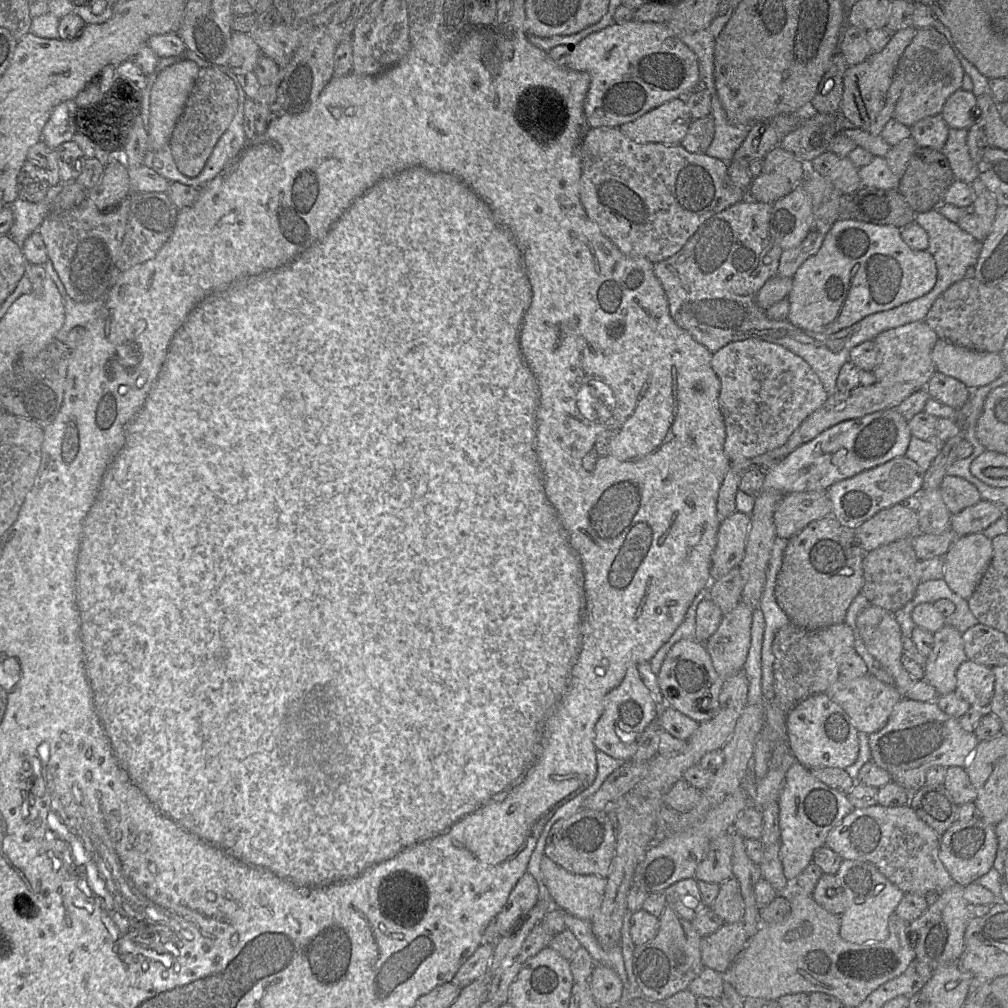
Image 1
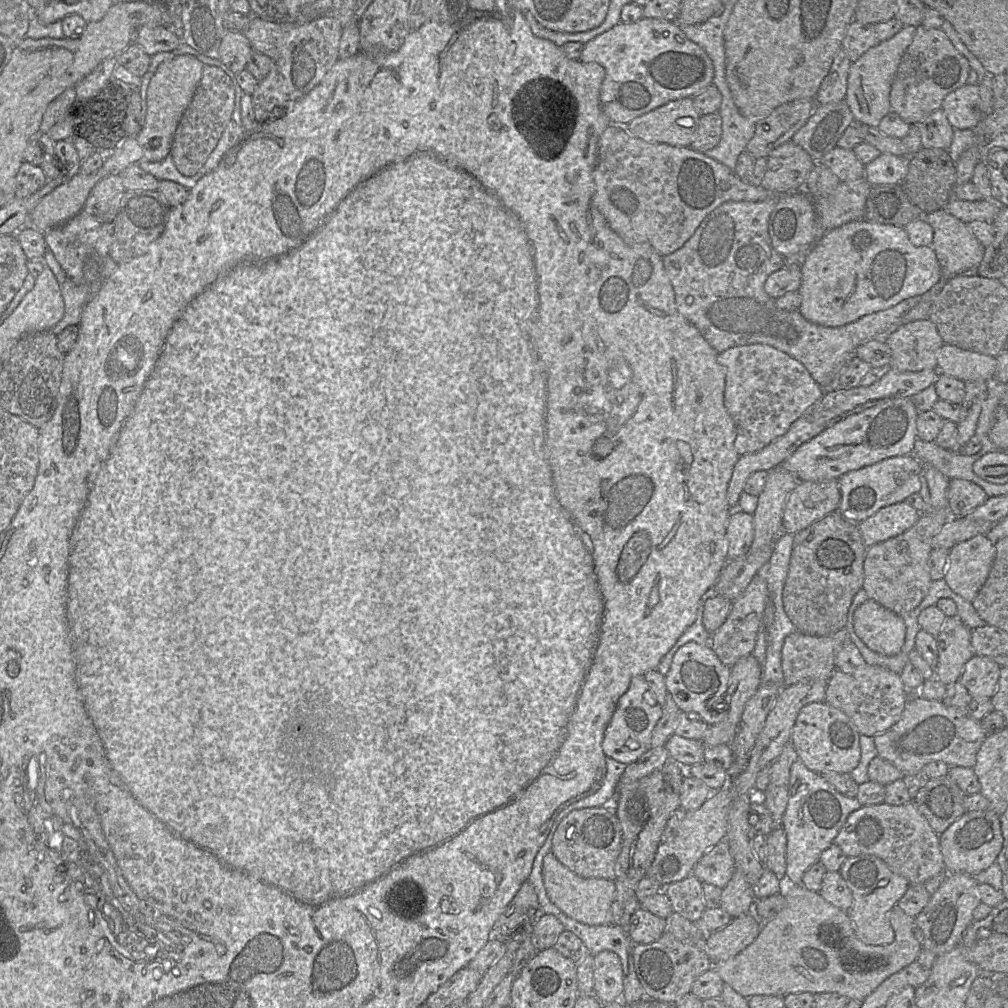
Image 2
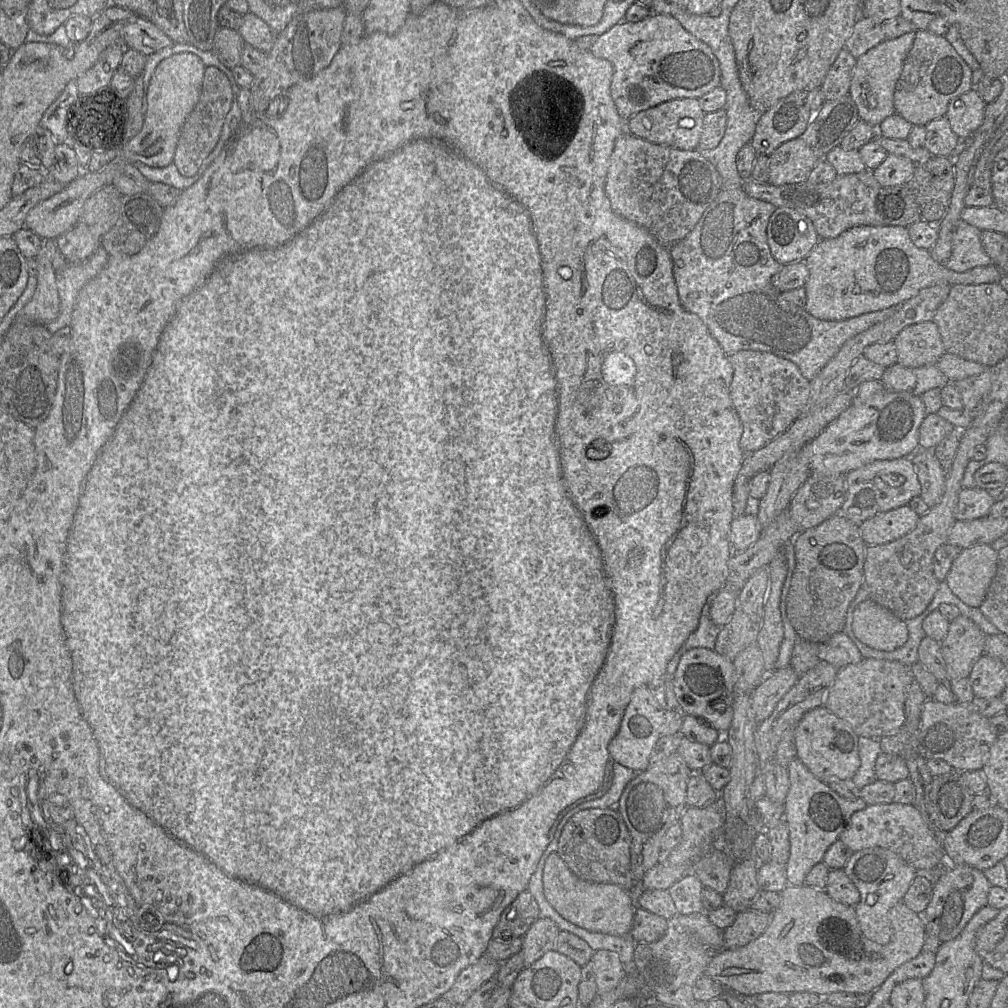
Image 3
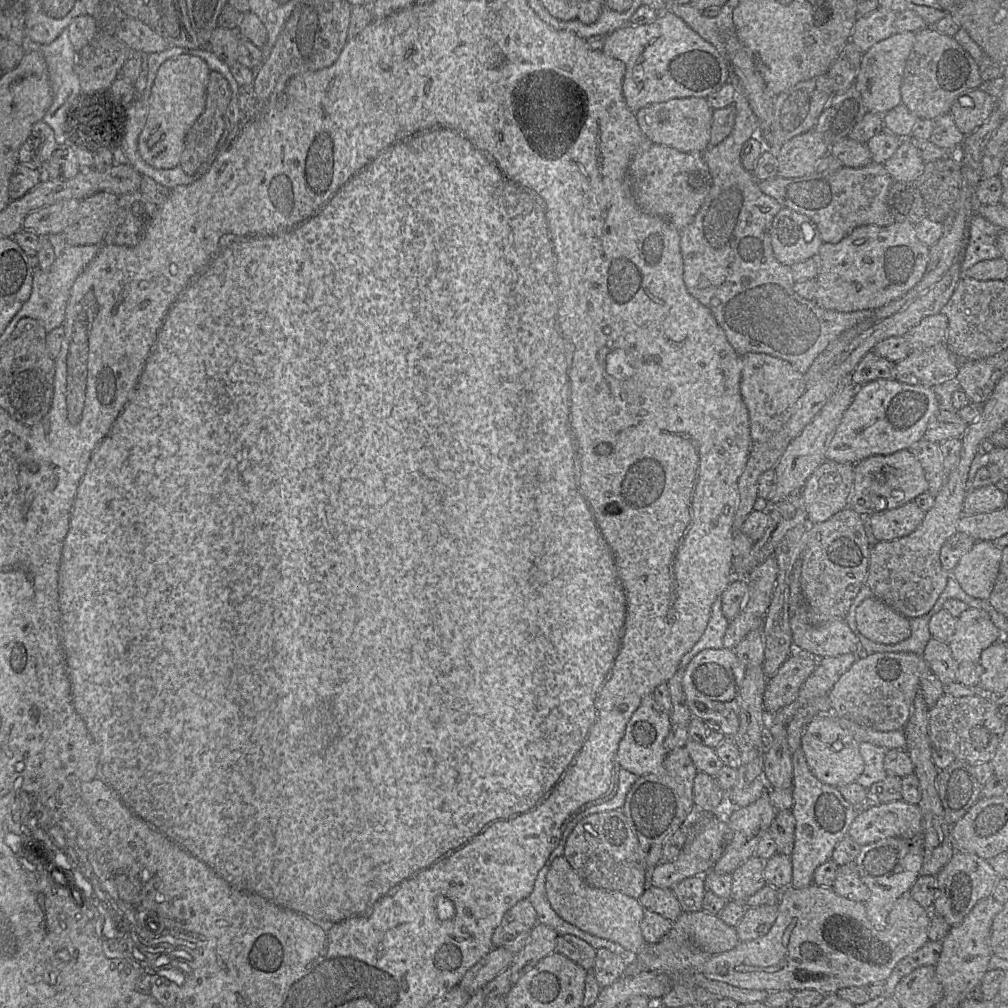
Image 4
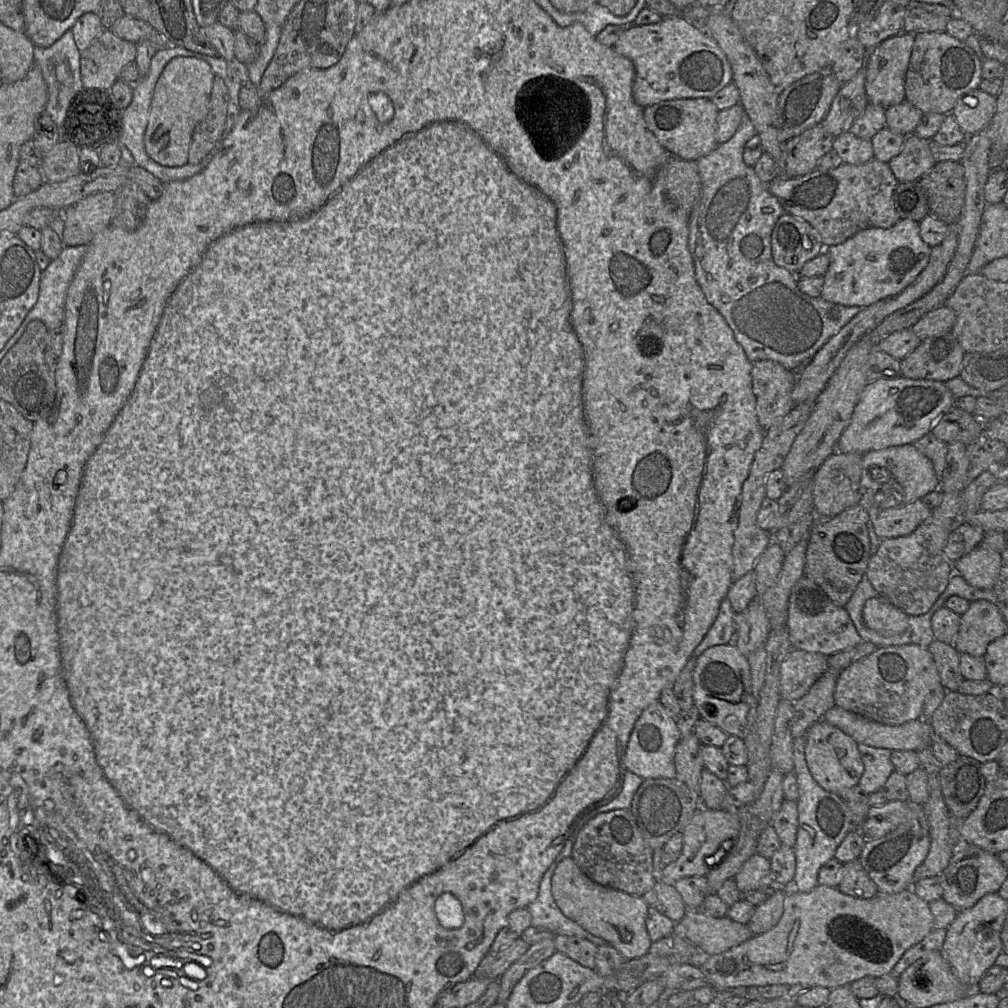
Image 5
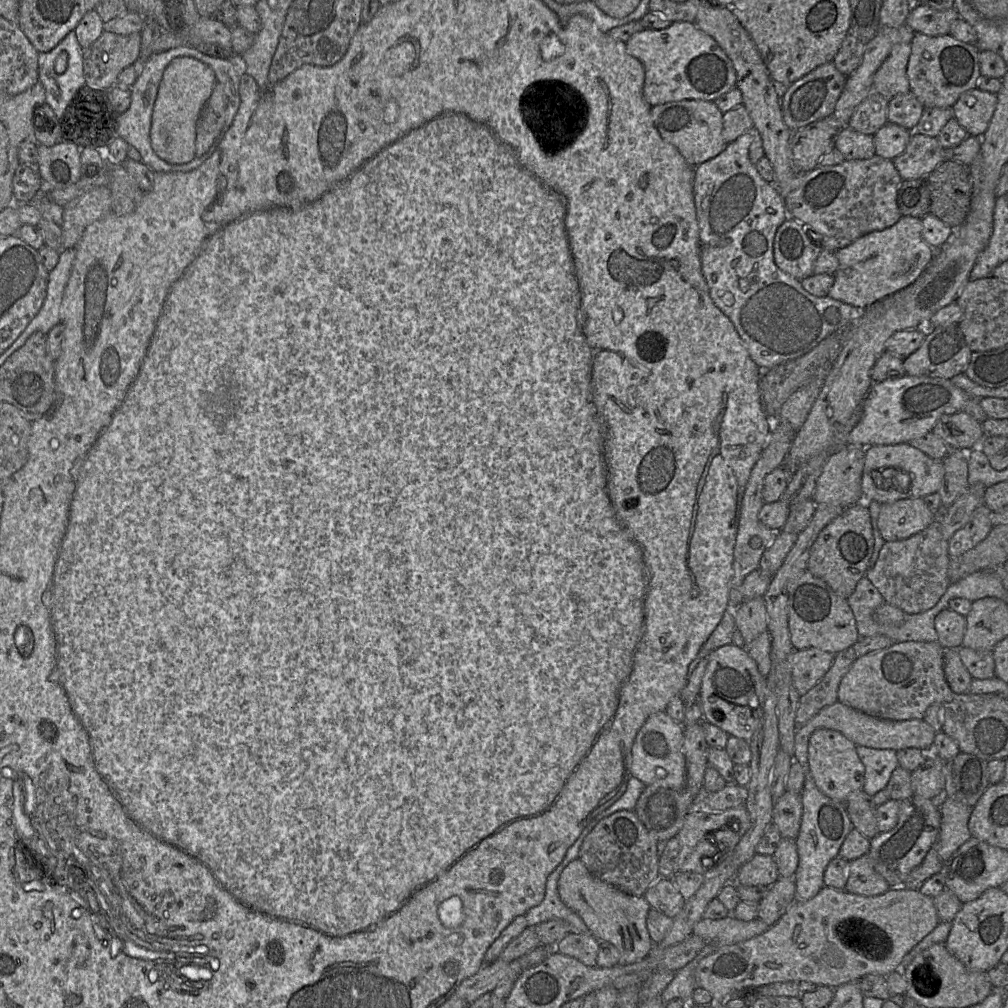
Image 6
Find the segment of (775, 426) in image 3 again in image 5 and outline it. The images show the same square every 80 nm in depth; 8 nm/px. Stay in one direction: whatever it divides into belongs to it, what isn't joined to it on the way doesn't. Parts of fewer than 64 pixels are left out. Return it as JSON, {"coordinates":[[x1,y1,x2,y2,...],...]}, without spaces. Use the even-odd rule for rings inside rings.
{"coordinates":[[760,360,752,363,751,379,757,419,766,431,794,407,792,390,797,372,773,360]]}

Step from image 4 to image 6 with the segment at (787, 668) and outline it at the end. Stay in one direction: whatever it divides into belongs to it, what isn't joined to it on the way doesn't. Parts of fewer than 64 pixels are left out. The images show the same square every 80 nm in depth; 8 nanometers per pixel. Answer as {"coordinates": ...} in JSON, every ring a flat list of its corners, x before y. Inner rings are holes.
{"coordinates":[[816,648,793,650,788,657,792,683,800,696,810,690,827,673,834,655]]}

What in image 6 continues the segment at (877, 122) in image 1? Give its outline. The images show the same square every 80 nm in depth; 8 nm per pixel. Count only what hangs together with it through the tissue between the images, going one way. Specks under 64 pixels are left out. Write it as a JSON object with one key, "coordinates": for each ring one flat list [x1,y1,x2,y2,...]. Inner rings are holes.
{"coordinates":[[899,43,892,47,888,57,873,76,873,92,892,99,909,91,907,65,911,54,911,43]]}

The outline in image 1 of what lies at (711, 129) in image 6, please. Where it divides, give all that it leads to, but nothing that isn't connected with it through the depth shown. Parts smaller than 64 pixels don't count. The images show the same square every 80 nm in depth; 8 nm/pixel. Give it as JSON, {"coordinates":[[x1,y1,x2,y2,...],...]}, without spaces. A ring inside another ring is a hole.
{"coordinates":[[675,98,619,127,636,143,680,145,692,122,685,98]]}

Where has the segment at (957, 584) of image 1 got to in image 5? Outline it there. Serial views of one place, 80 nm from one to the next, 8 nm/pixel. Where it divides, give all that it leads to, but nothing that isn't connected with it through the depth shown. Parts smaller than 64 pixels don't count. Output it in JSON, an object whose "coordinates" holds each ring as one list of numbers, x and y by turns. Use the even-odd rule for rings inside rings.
{"coordinates":[[977,546,954,563,954,571,973,587,993,589,999,576,1001,562,1000,552]]}

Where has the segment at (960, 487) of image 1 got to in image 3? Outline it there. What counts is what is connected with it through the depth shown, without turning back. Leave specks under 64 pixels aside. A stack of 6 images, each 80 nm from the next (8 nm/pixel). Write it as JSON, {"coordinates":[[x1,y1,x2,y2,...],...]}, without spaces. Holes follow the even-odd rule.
{"coordinates":[[962,487,958,494,955,519,972,520,987,516,995,499,980,487]]}

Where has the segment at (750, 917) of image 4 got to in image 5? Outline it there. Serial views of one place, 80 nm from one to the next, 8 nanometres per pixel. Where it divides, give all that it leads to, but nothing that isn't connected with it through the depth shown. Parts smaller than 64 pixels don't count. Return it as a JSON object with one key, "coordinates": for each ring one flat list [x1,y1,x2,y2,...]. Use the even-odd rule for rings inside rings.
{"coordinates":[[777,888,771,897,755,907,755,911,747,923,753,935,759,935,770,930,780,920,784,910,787,889,791,888]]}

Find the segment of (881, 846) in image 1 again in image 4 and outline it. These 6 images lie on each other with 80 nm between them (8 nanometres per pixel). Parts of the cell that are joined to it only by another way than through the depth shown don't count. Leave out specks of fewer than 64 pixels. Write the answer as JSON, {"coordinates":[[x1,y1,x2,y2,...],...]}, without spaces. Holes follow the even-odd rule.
{"coordinates":[[896,800,858,810,847,836,864,846,890,837,921,840,922,832,919,806]]}

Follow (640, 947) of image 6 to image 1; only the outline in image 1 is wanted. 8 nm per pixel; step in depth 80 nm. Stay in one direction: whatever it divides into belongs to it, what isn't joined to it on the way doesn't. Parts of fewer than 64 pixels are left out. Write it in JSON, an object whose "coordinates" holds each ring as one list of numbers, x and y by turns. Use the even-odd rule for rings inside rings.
{"coordinates":[[545,855,541,859,540,870,555,906,590,922,603,901,606,878,570,873]]}

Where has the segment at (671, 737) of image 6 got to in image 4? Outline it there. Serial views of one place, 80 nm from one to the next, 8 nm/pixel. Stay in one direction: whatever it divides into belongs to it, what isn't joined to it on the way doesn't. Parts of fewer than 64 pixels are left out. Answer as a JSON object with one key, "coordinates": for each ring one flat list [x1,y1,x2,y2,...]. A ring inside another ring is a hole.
{"coordinates":[[653,694,643,697,638,709,627,723,619,743,617,760,622,768,638,777,659,770,667,756,665,740,672,728,670,715,656,702]]}

